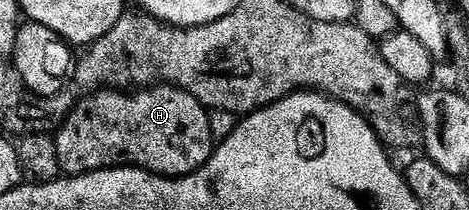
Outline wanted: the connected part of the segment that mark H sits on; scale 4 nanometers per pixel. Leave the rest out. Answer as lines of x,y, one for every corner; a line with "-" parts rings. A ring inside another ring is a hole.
160,85
139,89
134,93
123,89
104,89
80,98
55,135
55,144
61,172
67,177
120,167
134,167
164,177
182,177
201,170
211,160
217,140
209,125
209,112
201,105
201,101
197,101
197,97
185,93
180,87

